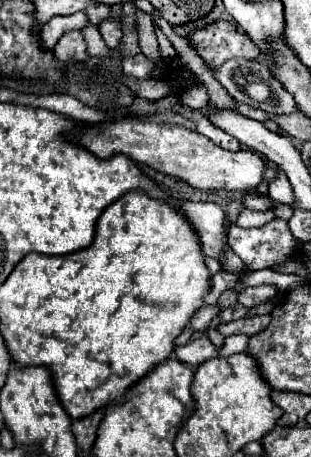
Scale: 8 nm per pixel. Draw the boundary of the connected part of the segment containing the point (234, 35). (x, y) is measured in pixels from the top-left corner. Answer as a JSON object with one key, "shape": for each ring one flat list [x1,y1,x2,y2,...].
{"shape":[[214,21,202,29,190,31,186,37,192,49,210,65,210,69,220,69,228,59,232,57,244,57,244,59,258,59,258,47,246,37,246,33,240,33,238,27,230,21]]}

